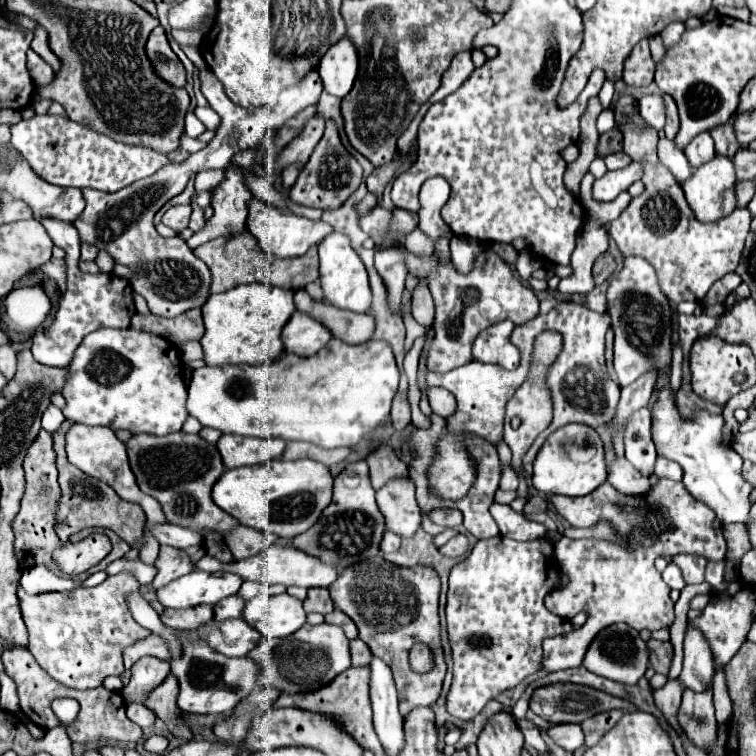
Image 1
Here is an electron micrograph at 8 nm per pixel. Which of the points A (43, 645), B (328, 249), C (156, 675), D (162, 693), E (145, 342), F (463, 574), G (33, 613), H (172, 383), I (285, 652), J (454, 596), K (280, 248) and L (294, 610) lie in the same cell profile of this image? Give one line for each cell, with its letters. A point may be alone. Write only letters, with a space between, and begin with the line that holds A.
A G
B
C
D
E H
F J
I
K
L

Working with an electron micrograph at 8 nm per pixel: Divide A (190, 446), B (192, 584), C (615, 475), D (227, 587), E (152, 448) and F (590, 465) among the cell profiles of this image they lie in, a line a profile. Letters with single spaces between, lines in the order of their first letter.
A E
B D
C
F

